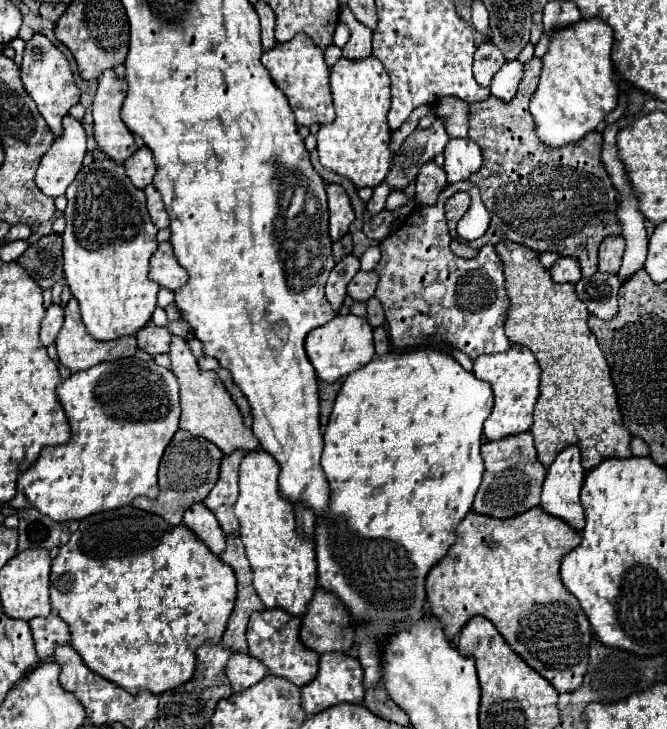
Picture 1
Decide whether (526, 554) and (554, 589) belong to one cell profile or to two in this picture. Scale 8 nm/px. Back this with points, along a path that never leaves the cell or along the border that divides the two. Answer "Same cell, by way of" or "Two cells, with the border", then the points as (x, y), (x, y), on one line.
Same cell, by way of (531, 574)

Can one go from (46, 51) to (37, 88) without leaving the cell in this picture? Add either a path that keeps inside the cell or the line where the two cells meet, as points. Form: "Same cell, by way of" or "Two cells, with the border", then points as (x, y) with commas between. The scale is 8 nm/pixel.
Same cell, by way of (44, 71)

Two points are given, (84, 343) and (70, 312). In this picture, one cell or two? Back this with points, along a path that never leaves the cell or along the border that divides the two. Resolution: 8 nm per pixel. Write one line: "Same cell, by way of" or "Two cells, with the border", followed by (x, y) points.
Same cell, by way of (80, 344), (77, 320)

